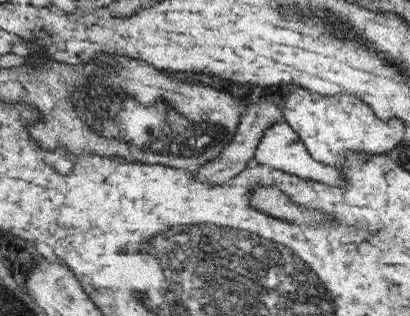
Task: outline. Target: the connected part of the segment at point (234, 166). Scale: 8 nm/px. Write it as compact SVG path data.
M260 100L257 103L248 105L247 113L244 120L239 124L239 132L235 136L232 144L229 144L223 152L213 158L212 164L206 164L200 172L198 172L198 180L200 182L216 182L216 184L224 184L232 180L239 172L247 167L248 162L255 158L255 154L265 132L279 122L285 121L284 107L280 108L276 100Z

